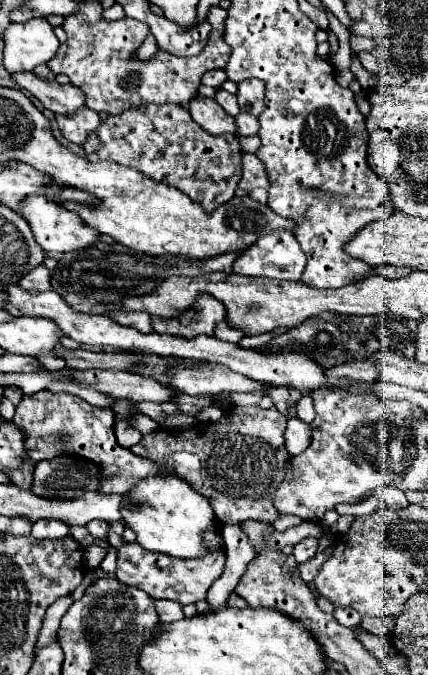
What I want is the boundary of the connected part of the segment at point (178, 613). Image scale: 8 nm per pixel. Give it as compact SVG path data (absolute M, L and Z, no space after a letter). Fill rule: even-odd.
M167 599L155 601L155 611L157 611L161 623L173 623L173 621L183 619L181 605L179 603L173 603L173 601L167 601Z

